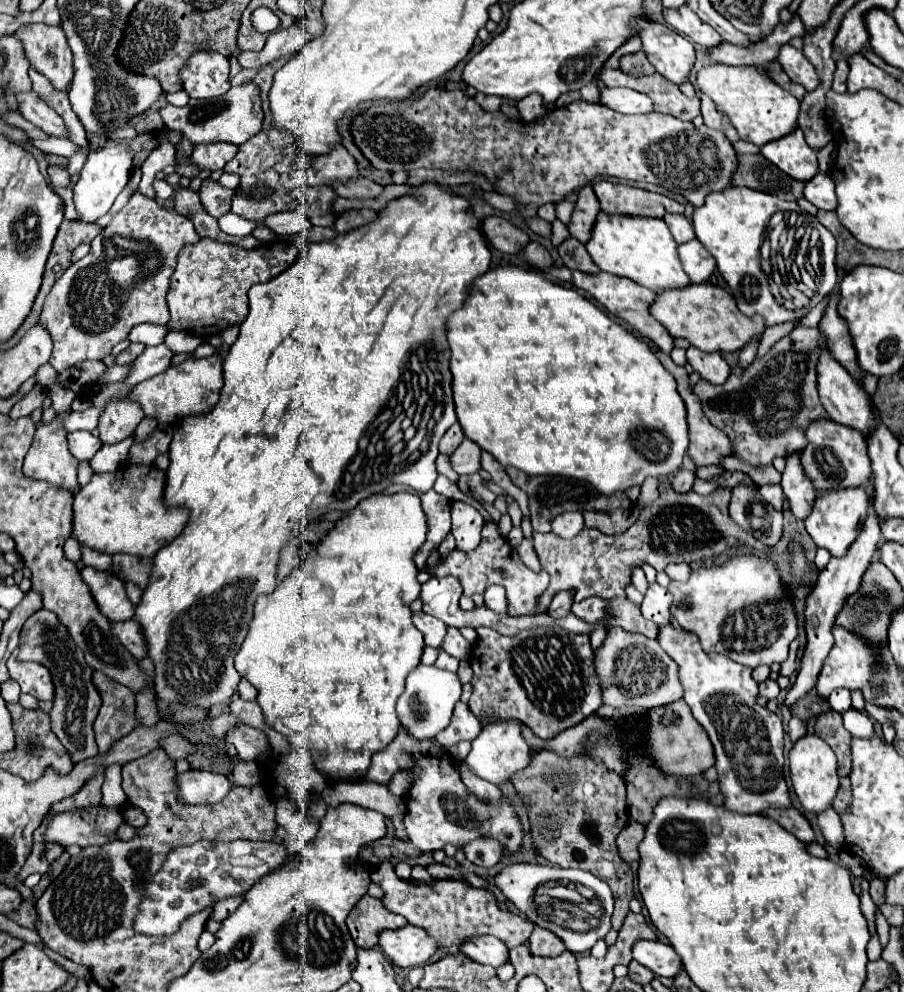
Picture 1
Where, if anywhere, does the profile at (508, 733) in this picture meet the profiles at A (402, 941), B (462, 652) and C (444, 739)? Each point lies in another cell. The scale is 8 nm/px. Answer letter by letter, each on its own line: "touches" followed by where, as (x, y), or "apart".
A: apart
B: apart
C: touches (478, 734)

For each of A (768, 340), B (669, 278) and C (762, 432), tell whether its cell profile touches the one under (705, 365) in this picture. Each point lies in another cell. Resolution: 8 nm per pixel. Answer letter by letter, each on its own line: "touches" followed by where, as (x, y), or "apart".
A: apart
B: apart
C: touches (717, 385)

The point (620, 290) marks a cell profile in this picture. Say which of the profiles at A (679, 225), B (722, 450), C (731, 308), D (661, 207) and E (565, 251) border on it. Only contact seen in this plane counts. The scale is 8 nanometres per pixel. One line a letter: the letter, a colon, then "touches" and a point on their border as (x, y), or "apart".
A: apart
B: touches (663, 352)
C: touches (659, 320)
D: apart
E: touches (586, 272)

